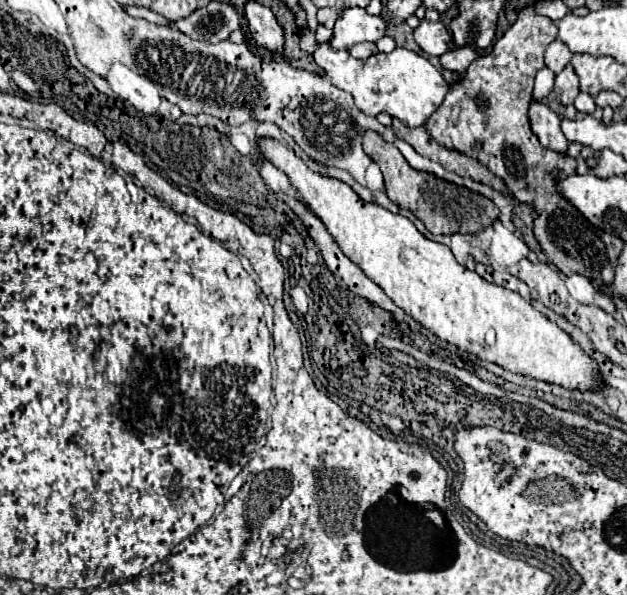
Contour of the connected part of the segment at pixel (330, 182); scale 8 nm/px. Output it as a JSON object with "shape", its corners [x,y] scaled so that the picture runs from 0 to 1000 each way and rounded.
{"shape":[[[419,229],[419,232],[413,232],[413,252],[423,262],[423,269],[429,269],[439,282],[445,282],[448,289],[458,292],[467,316],[480,326],[490,350],[515,373],[515,380],[534,400],[534,407],[541,410],[547,427],[563,444],[569,444],[589,471],[595,471],[636,518],[643,518],[671,548],[678,548],[681,555],[697,561],[703,571],[710,571],[767,605],[796,612],[812,625],[828,625],[834,632],[892,645],[901,652],[923,652],[923,655],[949,652],[949,639],[955,639],[952,612],[939,598],[933,598],[930,588],[888,545],[882,545],[866,528],[860,528],[825,491],[783,477],[783,474],[770,471],[761,457],[751,457],[742,447],[735,447],[713,413],[678,400],[659,380],[659,373],[649,370],[646,363],[627,360],[604,343],[576,336],[560,313],[553,313],[550,306],[544,306],[537,299],[512,296],[512,292],[493,286],[490,276],[464,249],[458,249],[458,242],[451,242],[439,232]]]}

